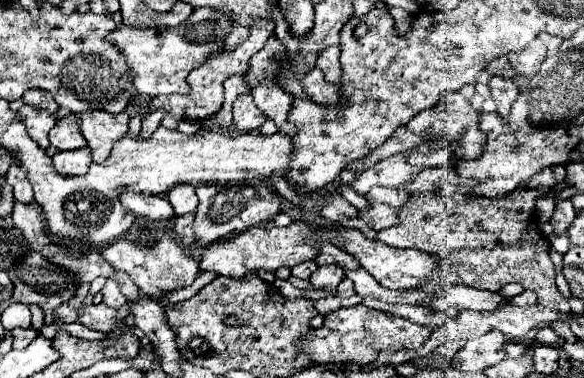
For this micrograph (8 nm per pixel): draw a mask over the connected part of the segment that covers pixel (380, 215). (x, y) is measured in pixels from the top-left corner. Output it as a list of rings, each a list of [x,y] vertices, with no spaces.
[[[375,186],[373,190],[369,190],[367,200],[371,208],[367,212],[359,212],[357,216],[379,232],[383,228],[391,228],[399,224],[399,210],[401,206],[407,204],[409,194],[403,190],[395,190],[395,188]]]

